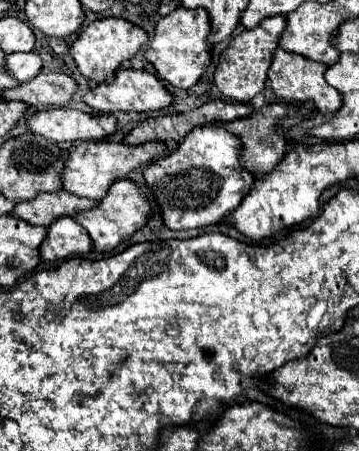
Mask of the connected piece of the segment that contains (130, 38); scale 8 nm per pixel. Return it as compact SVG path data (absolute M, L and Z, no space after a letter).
M104 17L98 19L94 23L90 23L88 27L82 29L82 33L76 37L76 41L70 45L68 53L74 59L78 71L94 81L94 83L104 83L106 79L110 79L114 75L114 71L128 61L130 57L134 57L142 45L148 41L148 35L142 27L128 23L126 19L118 19L118 17Z

